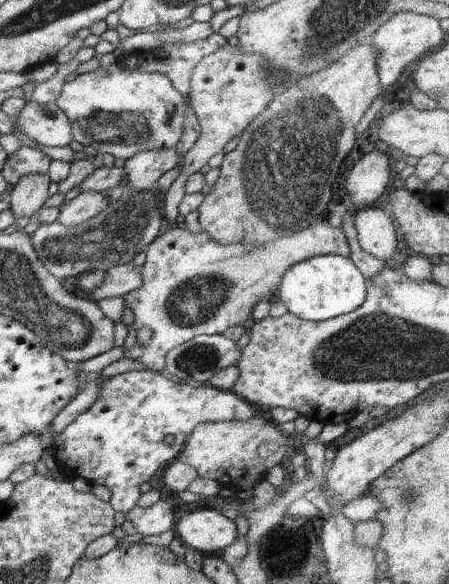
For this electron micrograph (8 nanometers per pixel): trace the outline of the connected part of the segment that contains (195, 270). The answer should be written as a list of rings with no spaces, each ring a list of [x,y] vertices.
[[[325,218],[293,236],[273,240],[263,247],[253,247],[251,251],[245,249],[245,243],[215,243],[206,232],[201,230],[199,233],[191,233],[184,225],[179,225],[153,240],[145,254],[146,261],[141,266],[142,285],[122,296],[126,306],[134,314],[134,322],[128,325],[128,335],[124,340],[124,357],[139,360],[148,369],[164,373],[169,350],[202,334],[222,335],[227,328],[241,325],[248,318],[252,318],[252,310],[257,302],[265,297],[275,298],[275,290],[281,284],[289,266],[317,255],[334,254],[348,257],[350,247],[343,229],[333,227]]]

